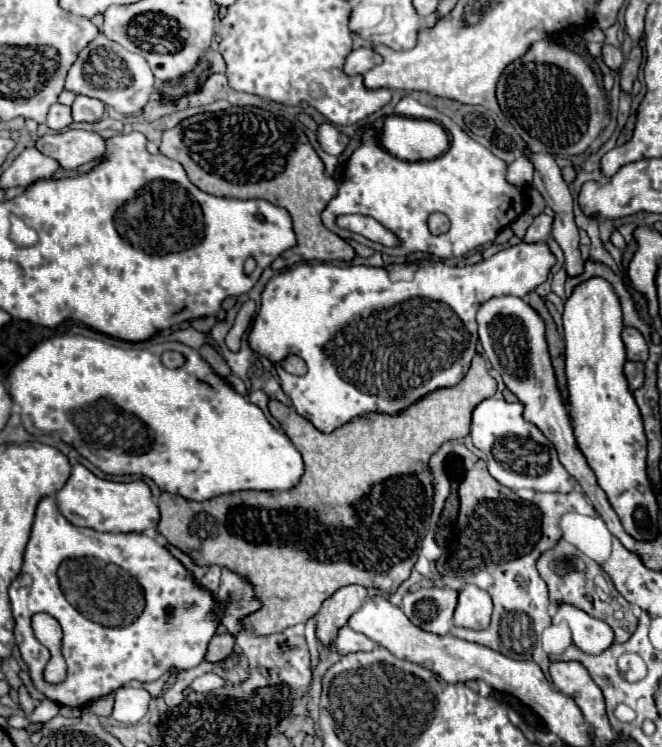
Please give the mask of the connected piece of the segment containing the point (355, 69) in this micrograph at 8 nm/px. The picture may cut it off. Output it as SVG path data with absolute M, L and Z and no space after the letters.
M359 48L359 50L353 50L349 56L347 56L347 62L345 62L345 68L343 72L349 74L349 76L355 76L355 74L365 74L369 68L381 64L381 56L375 52L375 50L367 50L367 48Z

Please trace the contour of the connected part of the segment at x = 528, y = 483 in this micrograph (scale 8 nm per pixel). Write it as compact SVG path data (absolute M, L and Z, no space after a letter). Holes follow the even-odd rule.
M487 398L473 410L471 420L471 438L475 448L487 456L491 476L507 488L531 488L537 492L571 492L577 488L577 482L571 480L563 464L557 458L553 444L543 436L543 432L525 422L521 404L507 404L499 398ZM505 440L507 446L497 442Z

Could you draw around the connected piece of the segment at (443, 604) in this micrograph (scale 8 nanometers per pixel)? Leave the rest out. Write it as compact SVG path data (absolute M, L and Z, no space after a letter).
M419 588L403 598L405 616L425 632L449 634L453 612L457 606L457 590L449 588Z

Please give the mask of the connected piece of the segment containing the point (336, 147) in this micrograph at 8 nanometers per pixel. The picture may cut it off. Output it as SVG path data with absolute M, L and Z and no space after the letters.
M323 122L317 126L317 140L321 144L321 148L327 152L327 154L333 154L333 156L339 156L347 142L349 142L349 136L343 134L337 126L333 126L331 122Z

